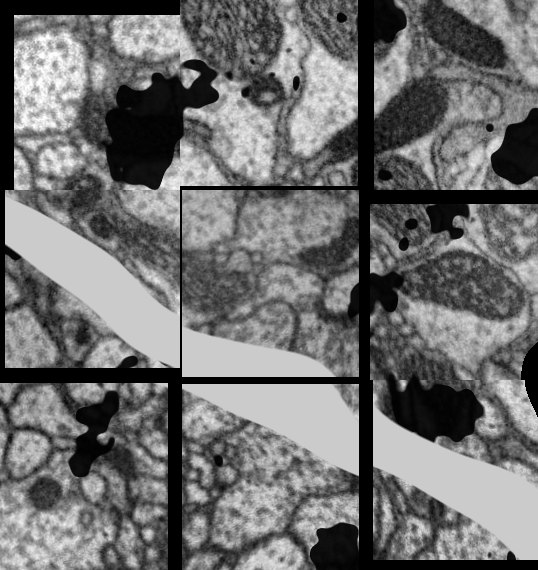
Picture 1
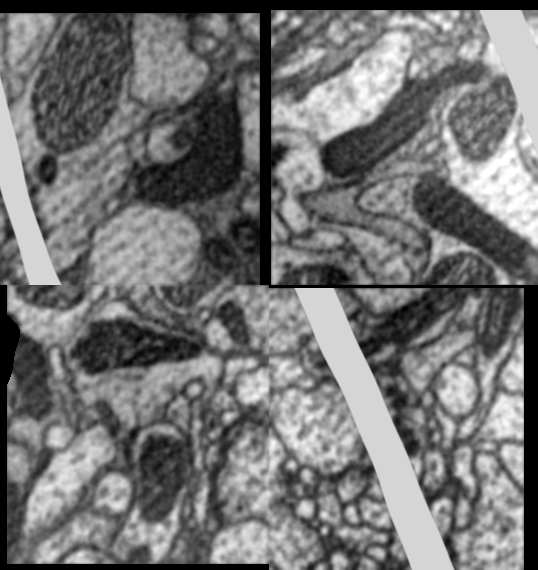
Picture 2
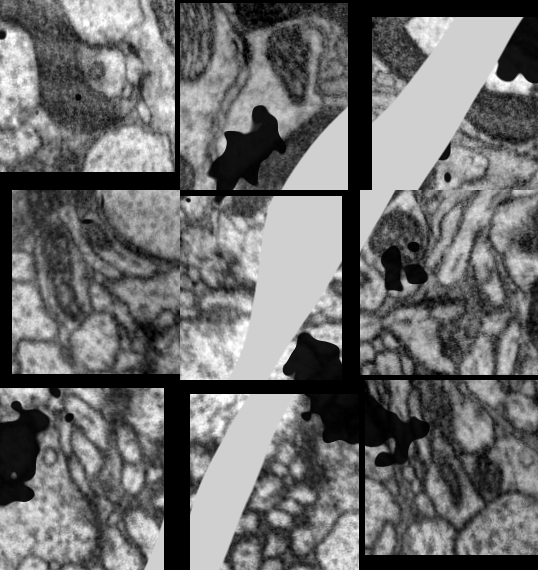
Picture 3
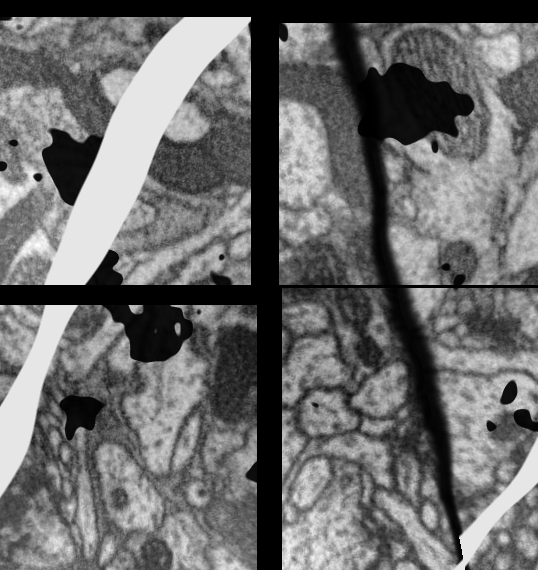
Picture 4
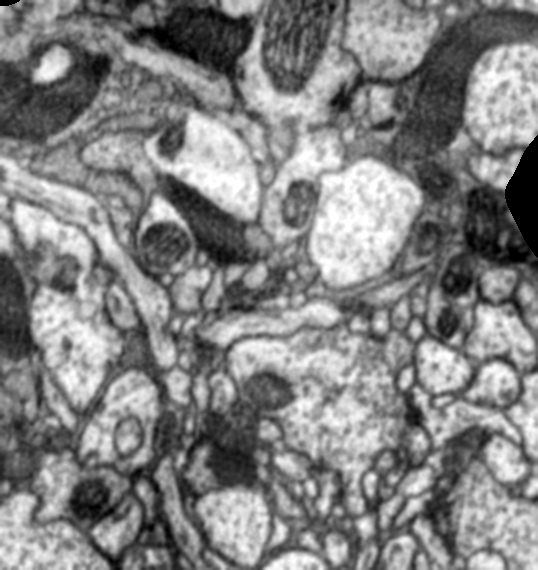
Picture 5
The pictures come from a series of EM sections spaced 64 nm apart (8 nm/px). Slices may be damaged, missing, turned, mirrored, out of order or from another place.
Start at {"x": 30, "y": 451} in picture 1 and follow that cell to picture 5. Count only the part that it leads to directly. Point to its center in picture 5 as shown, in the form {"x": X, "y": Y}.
{"x": 510, "y": 466}

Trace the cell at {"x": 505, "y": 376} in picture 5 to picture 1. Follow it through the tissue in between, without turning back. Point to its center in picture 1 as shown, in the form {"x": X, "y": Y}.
{"x": 42, "y": 407}

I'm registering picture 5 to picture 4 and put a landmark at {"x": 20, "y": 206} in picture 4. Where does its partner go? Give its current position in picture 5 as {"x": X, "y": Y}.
{"x": 168, "y": 169}

